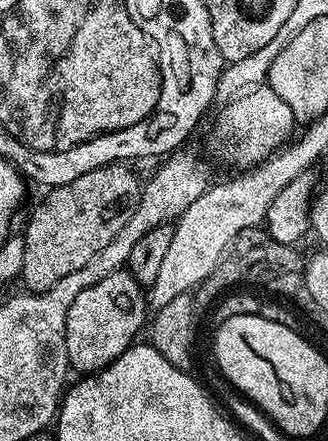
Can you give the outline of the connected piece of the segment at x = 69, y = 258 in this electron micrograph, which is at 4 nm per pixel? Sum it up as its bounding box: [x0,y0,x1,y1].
[19,163,141,293]

